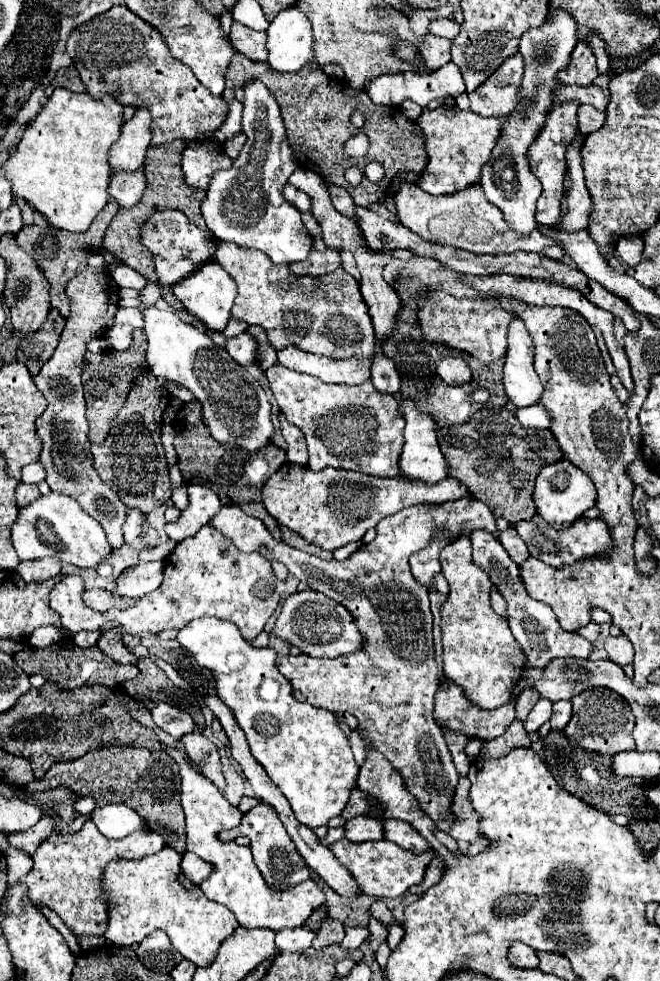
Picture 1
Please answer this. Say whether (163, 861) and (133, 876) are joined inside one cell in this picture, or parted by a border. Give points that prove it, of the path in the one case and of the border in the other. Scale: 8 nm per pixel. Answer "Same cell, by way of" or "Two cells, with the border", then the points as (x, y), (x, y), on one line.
Same cell, by way of (148, 874)

